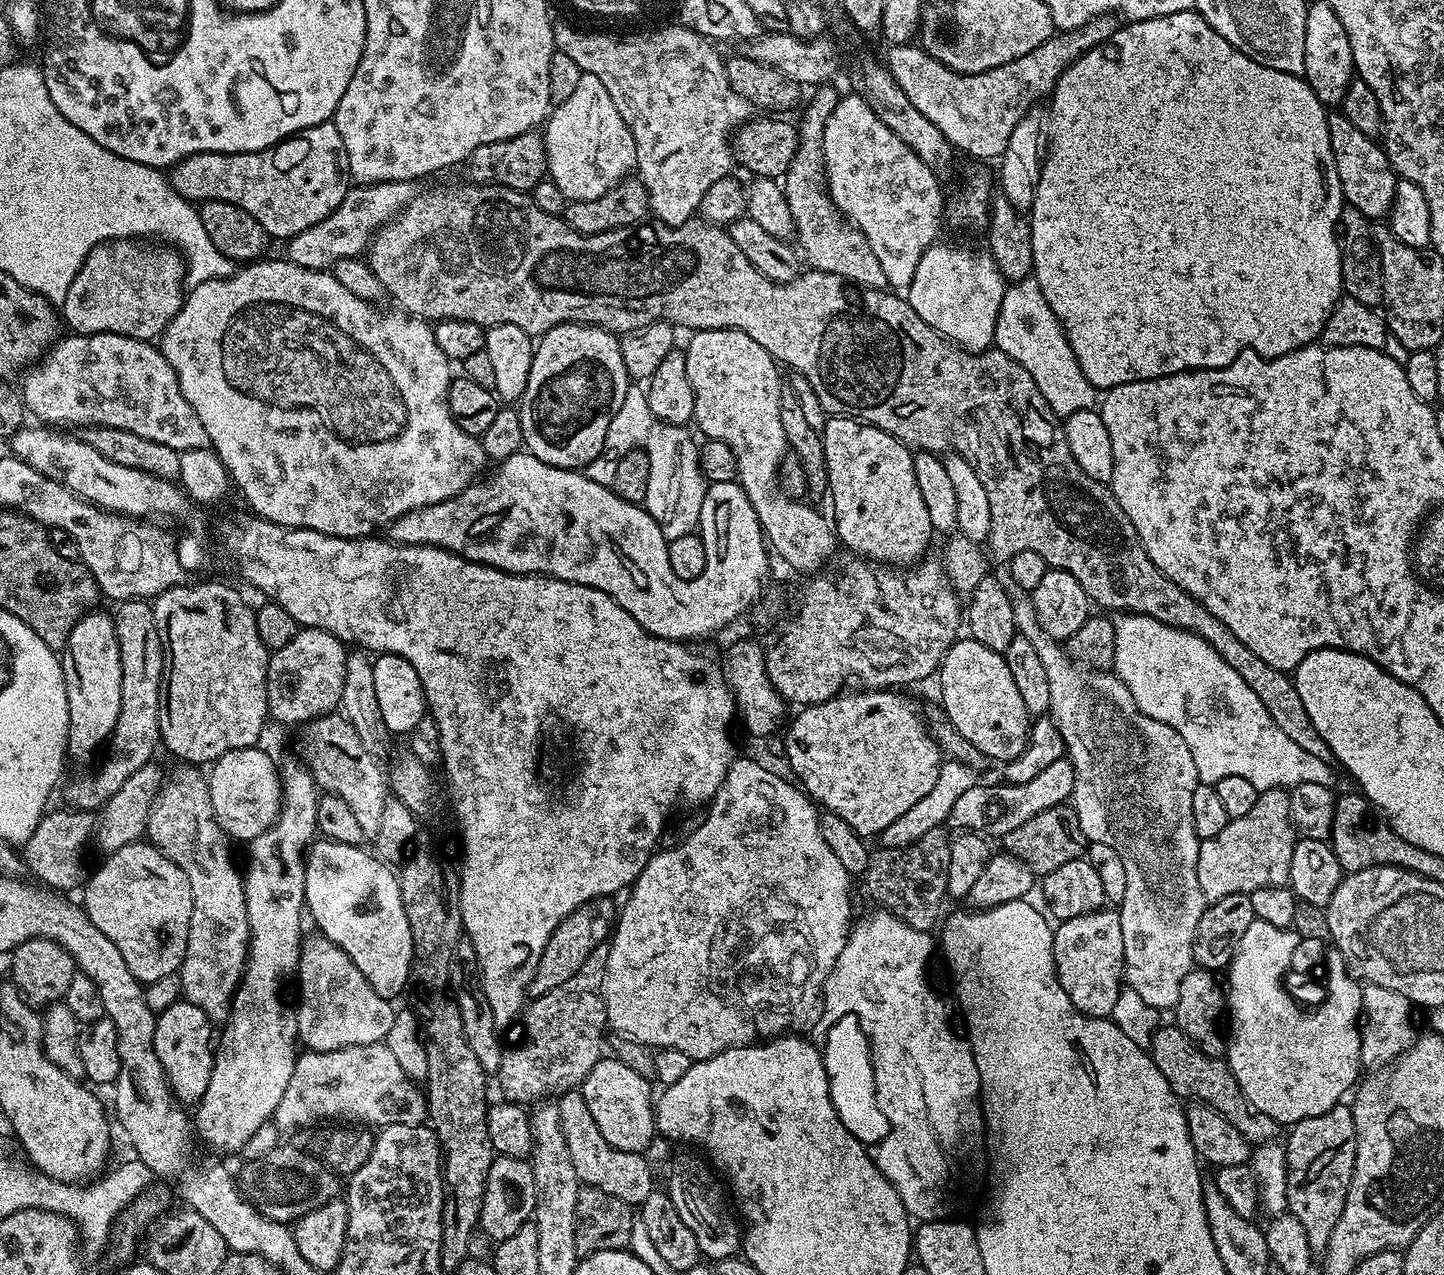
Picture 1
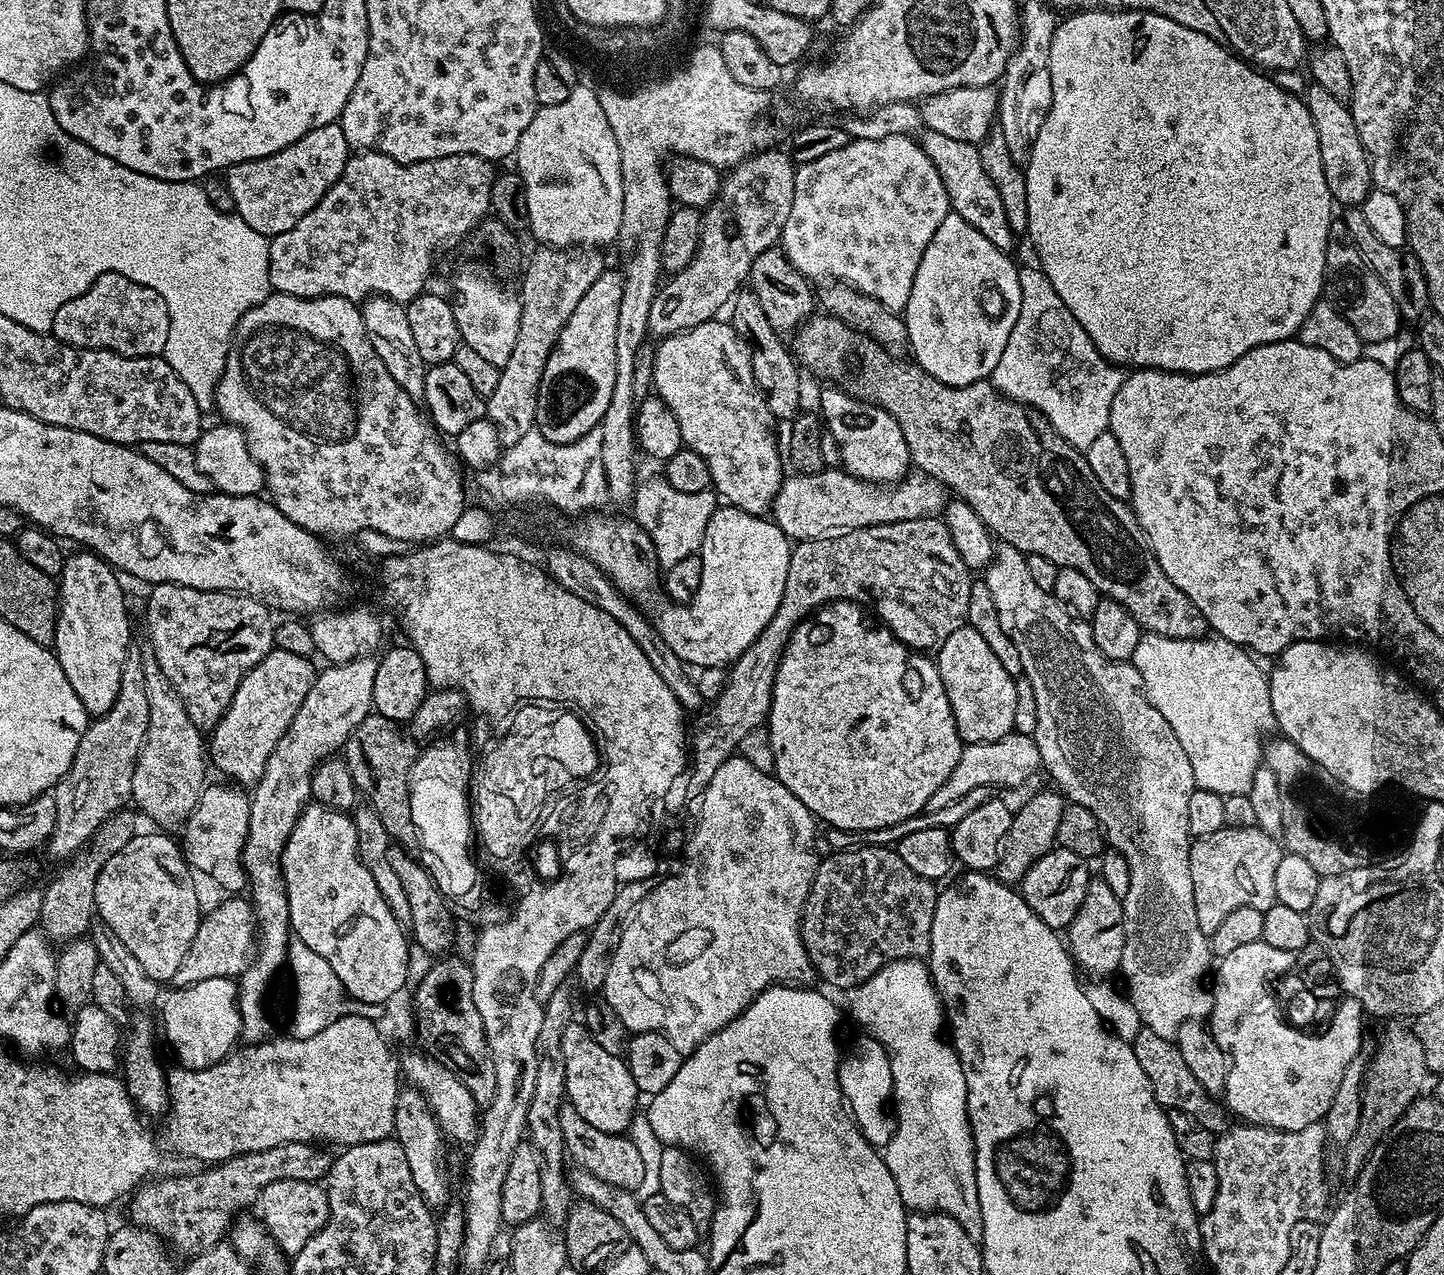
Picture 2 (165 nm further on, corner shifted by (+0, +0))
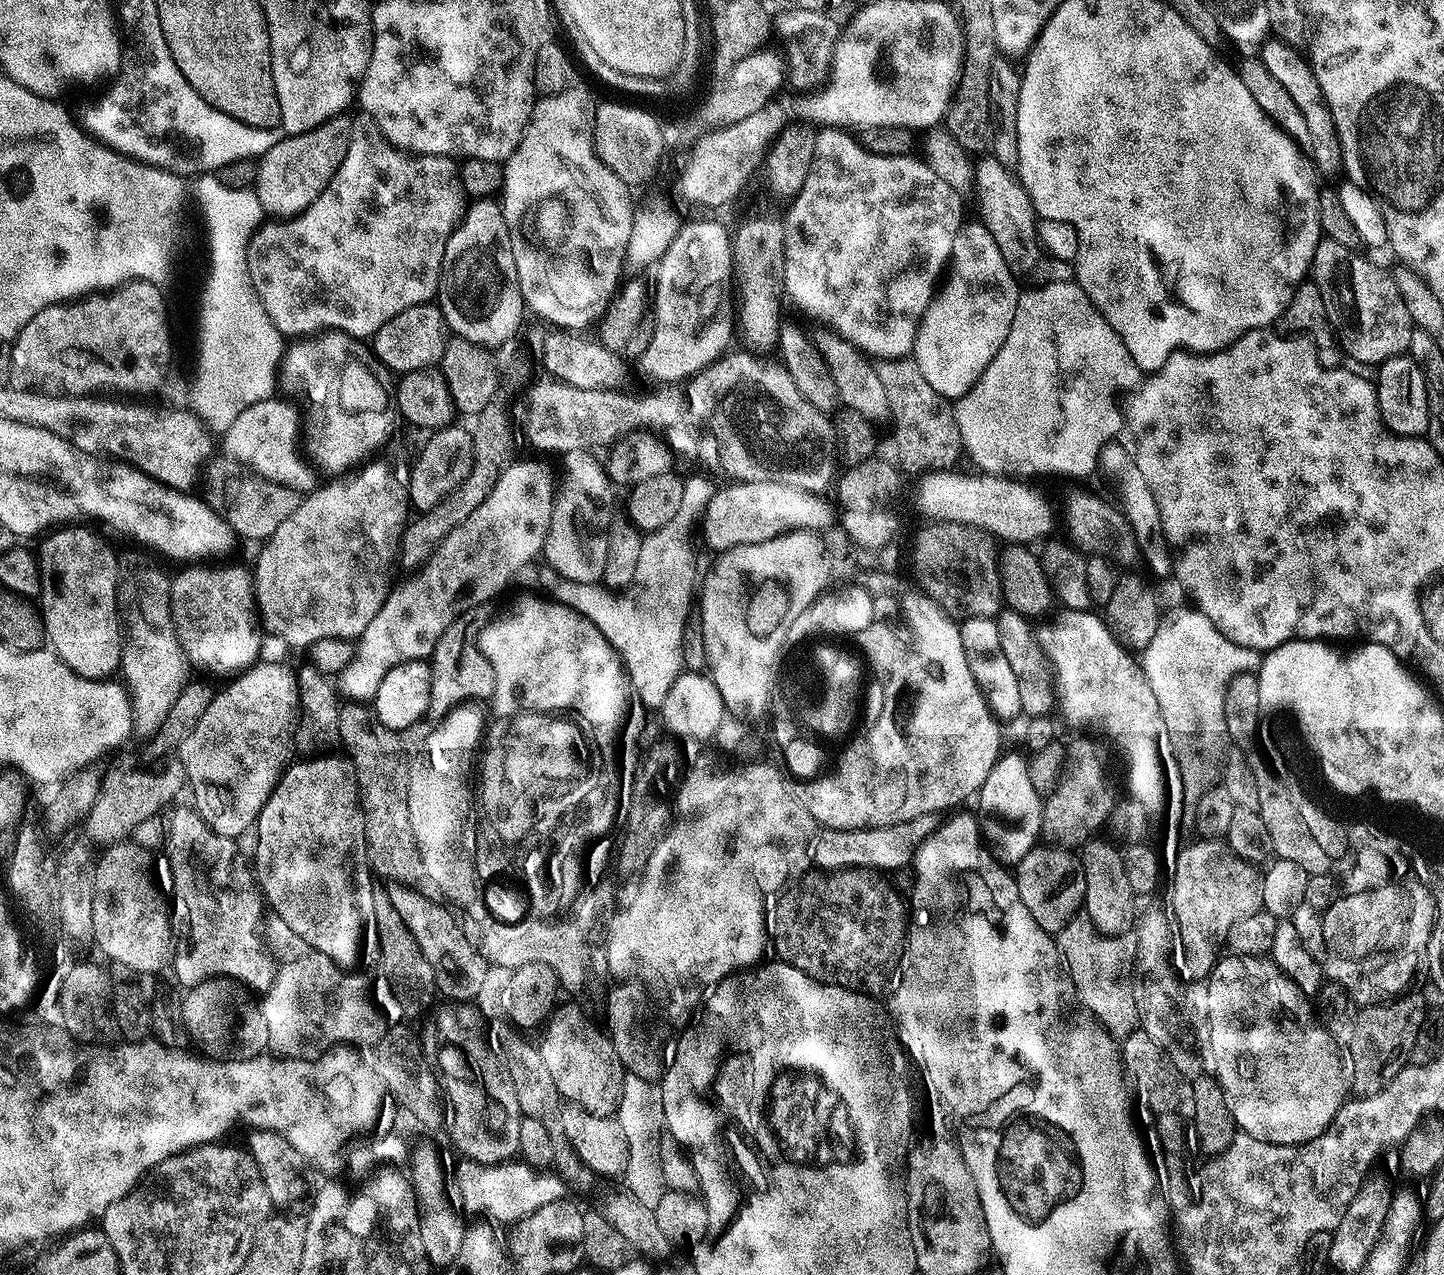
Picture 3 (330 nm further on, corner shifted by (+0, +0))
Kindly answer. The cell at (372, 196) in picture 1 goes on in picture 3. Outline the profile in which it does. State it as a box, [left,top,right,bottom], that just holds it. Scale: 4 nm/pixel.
[246,114,465,338]

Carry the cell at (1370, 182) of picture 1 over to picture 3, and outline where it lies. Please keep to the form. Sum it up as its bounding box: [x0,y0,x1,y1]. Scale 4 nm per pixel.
[1258,38,1344,177]

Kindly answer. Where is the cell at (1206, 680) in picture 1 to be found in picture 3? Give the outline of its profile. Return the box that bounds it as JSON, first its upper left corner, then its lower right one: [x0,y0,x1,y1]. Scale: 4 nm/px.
[1142,606,1261,806]

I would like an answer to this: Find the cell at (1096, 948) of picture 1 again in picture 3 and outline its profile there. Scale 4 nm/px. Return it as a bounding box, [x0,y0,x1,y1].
[1079,838,1138,936]

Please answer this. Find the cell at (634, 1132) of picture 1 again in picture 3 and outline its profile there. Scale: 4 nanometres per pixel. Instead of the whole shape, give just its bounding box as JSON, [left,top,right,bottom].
[538,1003,626,1115]

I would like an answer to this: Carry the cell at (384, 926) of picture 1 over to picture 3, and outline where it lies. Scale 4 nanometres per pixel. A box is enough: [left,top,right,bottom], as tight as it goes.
[254,754,380,970]

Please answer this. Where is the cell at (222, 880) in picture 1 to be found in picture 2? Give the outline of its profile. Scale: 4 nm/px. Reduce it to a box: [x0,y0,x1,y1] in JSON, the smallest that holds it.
[131,654,206,826]

